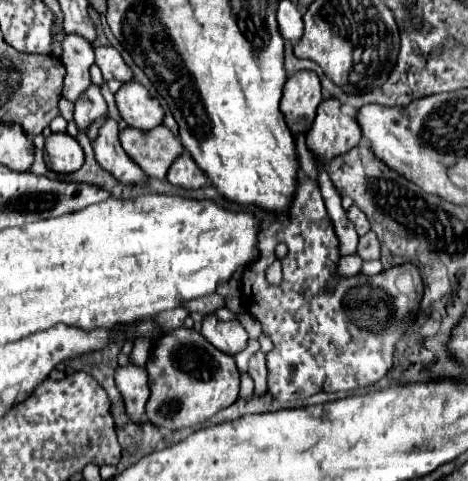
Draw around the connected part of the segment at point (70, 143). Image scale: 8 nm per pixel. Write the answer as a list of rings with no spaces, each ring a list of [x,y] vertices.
[[[67,132],[51,134],[45,142],[49,168],[59,174],[69,174],[83,166],[83,148]]]

